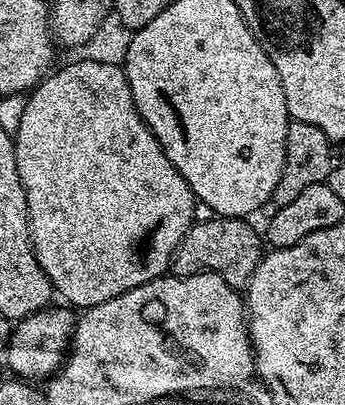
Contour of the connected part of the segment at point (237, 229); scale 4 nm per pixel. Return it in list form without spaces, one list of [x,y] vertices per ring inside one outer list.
[[[210,216],[210,221],[198,220],[187,232],[173,253],[171,269],[178,277],[192,273],[214,273],[219,275],[232,289],[244,290],[249,284],[255,267],[259,267],[263,256],[263,237],[249,226],[248,220],[239,217]]]

